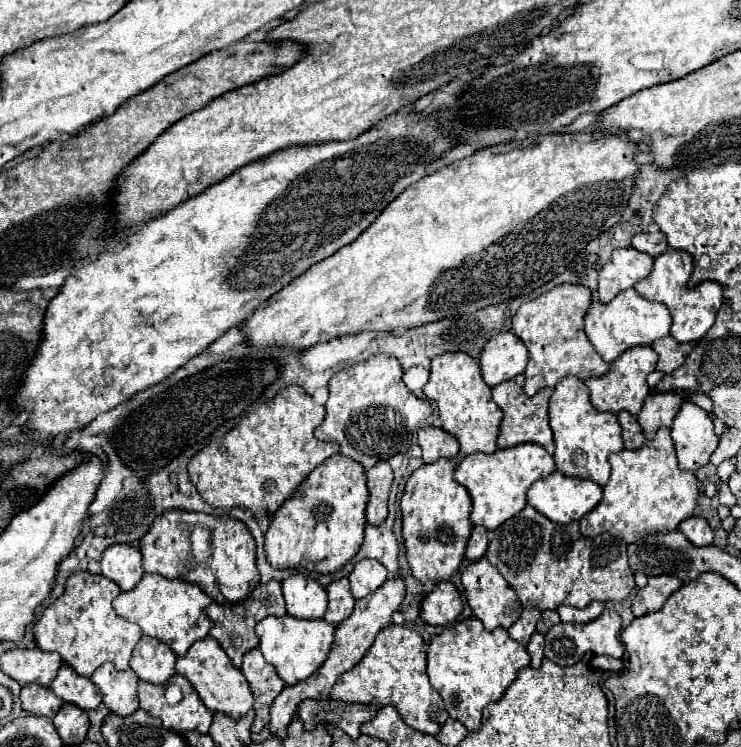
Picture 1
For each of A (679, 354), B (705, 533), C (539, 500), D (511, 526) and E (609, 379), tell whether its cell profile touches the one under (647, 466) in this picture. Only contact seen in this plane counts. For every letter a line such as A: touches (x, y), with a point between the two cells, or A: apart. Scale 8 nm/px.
A: apart
B: touches (684, 519)
C: touches (595, 506)
D: touches (601, 533)
E: apart

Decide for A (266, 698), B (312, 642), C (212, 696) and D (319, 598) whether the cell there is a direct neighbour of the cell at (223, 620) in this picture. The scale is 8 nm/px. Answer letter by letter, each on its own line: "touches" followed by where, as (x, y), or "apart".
A: touches (246, 654)
B: touches (260, 621)
C: touches (224, 651)
D: touches (283, 597)

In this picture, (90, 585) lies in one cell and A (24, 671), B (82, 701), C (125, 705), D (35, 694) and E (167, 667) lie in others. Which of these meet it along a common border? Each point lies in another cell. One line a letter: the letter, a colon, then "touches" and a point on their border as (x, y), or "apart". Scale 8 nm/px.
A: touches (51, 651)
B: touches (75, 670)
C: touches (113, 665)
D: apart
E: touches (133, 650)

